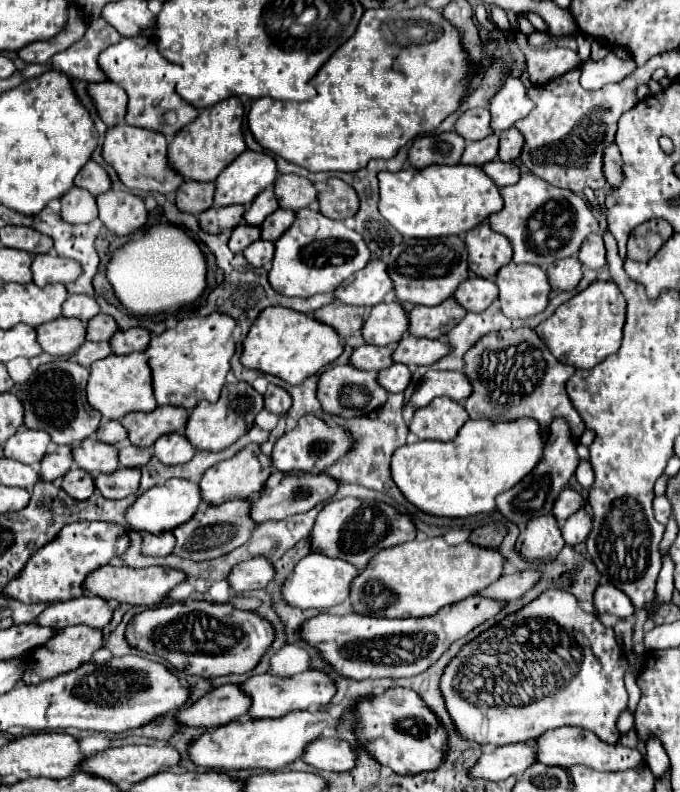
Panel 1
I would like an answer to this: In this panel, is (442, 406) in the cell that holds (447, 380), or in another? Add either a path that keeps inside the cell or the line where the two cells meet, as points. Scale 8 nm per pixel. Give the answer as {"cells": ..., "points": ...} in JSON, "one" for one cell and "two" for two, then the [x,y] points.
{"cells":"two","points":[[416,410],[426,407],[433,399],[442,396],[450,397],[457,401],[457,403],[464,404]]}

